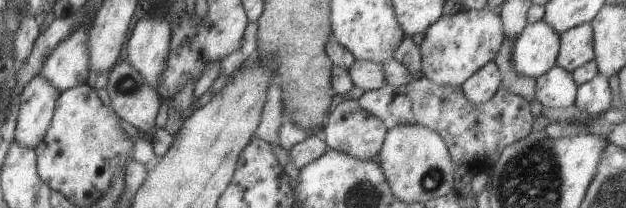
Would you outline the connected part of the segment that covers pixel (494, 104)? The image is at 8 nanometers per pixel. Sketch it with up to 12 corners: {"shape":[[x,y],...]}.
{"shape":[[421,76],[356,101],[387,130],[438,133],[454,180],[491,169],[535,127],[502,86],[476,105]]}

